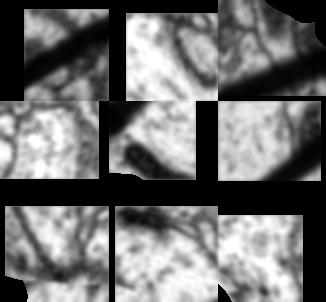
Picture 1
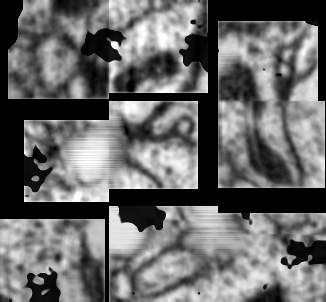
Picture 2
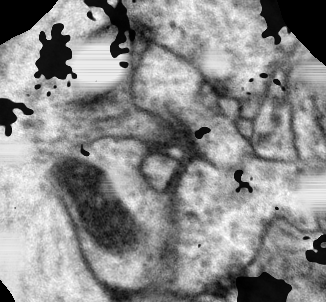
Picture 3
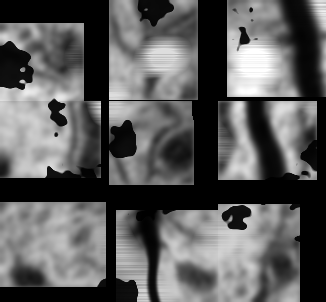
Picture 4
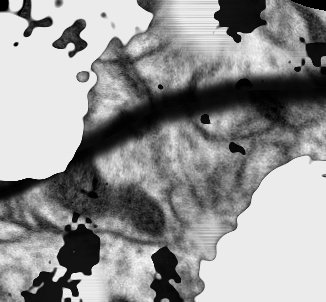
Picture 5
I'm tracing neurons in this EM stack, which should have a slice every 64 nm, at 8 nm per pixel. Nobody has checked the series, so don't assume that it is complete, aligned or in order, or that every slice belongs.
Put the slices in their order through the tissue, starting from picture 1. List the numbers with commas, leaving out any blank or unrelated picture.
1, 3, 4, 5, 2

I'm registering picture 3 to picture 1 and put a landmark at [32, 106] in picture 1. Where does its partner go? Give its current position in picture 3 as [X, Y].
[238, 102]

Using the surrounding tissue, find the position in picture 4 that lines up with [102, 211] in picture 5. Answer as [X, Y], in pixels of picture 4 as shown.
[92, 118]

